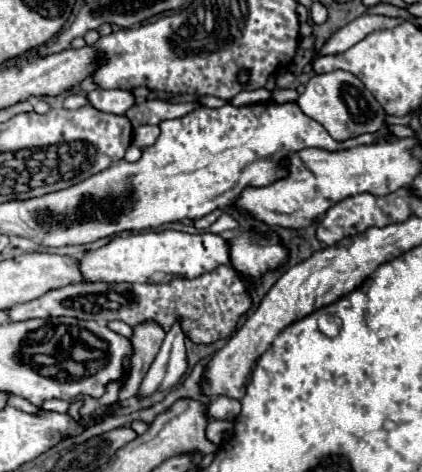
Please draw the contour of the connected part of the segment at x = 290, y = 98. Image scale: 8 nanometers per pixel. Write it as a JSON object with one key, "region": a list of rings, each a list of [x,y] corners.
{"region":[[[275,88],[271,92],[271,100],[275,100],[275,102],[295,102],[297,92],[291,90],[291,88]]]}

